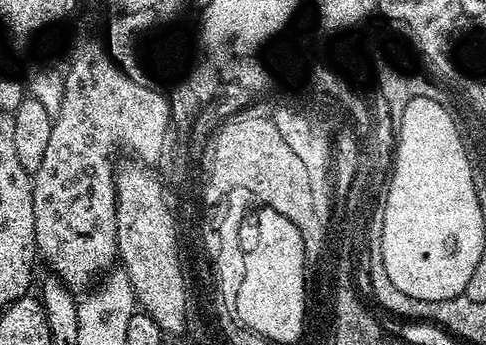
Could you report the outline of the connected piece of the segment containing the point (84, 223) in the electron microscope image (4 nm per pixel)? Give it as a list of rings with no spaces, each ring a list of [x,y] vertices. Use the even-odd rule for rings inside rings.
[[[55,143],[49,144],[51,151],[45,151],[41,169],[34,171],[31,185],[33,217],[35,218],[35,246],[43,243],[43,248],[38,251],[42,262],[44,259],[51,266],[50,270],[59,276],[60,281],[66,287],[70,287],[76,293],[83,293],[88,290],[87,282],[94,275],[97,277],[106,272],[112,266],[110,263],[114,264],[117,259],[113,167],[103,167],[103,163],[95,163],[95,195],[91,195],[91,199],[87,199],[83,191],[75,195],[75,187],[87,187],[87,183],[83,183],[83,179],[79,179],[79,183],[75,183],[75,179],[59,179],[59,159],[55,159]]]

